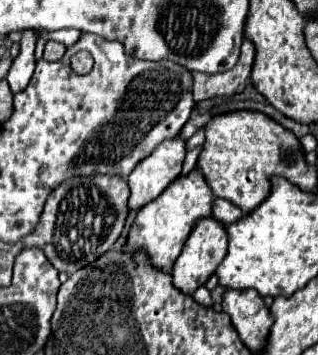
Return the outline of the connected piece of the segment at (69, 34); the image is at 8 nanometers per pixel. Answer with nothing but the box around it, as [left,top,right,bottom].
[35,29,81,59]

